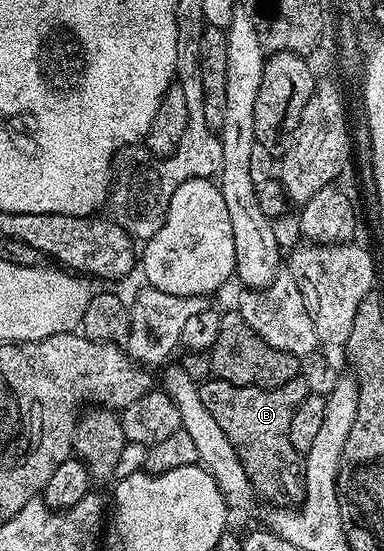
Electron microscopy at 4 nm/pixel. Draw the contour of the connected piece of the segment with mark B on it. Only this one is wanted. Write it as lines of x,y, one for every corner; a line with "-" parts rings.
210,378
199,388
201,401
205,401
205,409
213,413
213,421
225,429
225,437
237,449
237,457
241,457
241,465
245,465
245,473
251,478
251,485
260,496
263,495
271,505
291,505
302,496
305,486
305,467
301,462
301,452
293,449
293,441
289,441
289,421
293,421
293,413
297,413
297,405
306,397
307,384
302,378
289,381
280,387
238,387
224,379

